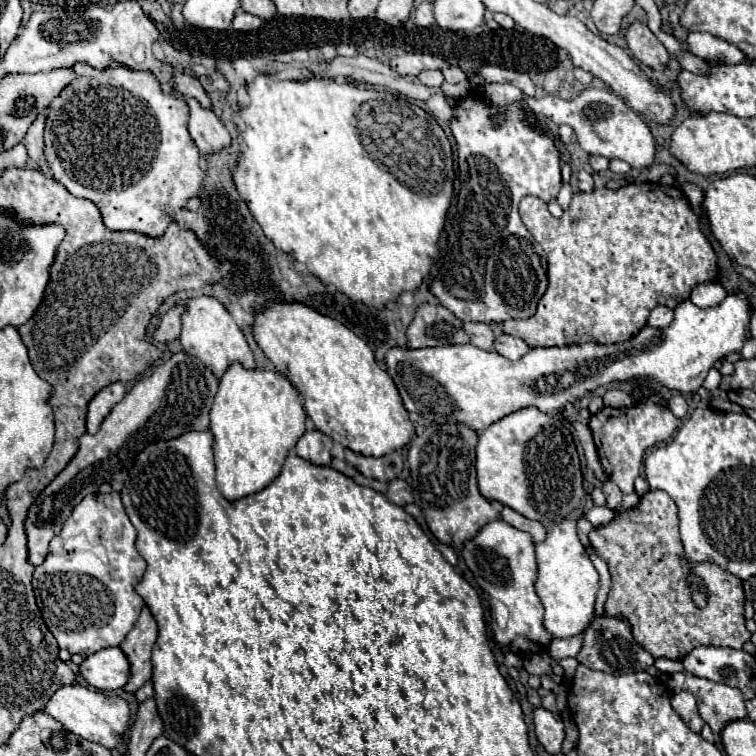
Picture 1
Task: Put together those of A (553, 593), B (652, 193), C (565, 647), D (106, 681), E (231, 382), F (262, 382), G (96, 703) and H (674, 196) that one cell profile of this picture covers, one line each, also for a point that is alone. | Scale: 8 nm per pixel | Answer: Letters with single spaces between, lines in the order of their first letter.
A
B H
C
D
E F
G

